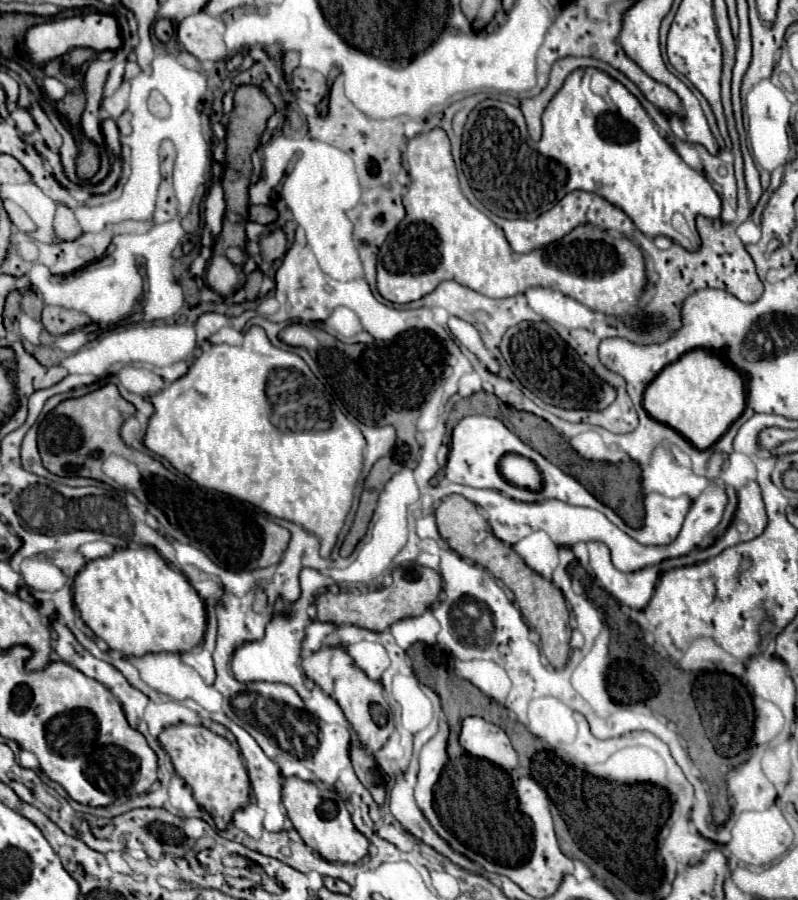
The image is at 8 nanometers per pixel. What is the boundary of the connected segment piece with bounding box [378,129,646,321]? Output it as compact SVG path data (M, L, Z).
M432 129L428 133L420 133L416 135L414 139L408 141L408 149L406 149L406 169L408 169L408 175L410 175L410 187L404 195L404 207L406 207L406 217L400 221L398 229L394 235L388 237L388 241L382 245L380 253L378 253L378 293L392 301L392 303L410 303L410 301L416 301L428 293L432 293L442 281L456 281L464 287L470 287L482 295L488 295L488 297L512 297L512 295L518 295L518 293L524 293L524 287L552 287L552 289L558 289L562 291L564 295L584 303L586 307L590 307L592 311L600 311L600 313L606 313L606 315L612 315L612 317L618 317L622 321L626 321L628 317L634 317L638 313L638 305L640 305L640 297L644 293L644 287L646 287L646 267L644 267L644 257L642 257L642 251L630 241L630 239L614 239L610 237L606 231L600 231L600 229L594 229L592 225L580 225L576 227L570 235L566 235L564 239L560 239L558 243L546 247L546 249L538 249L538 251L532 251L528 255L518 255L512 251L512 247L508 247L508 239L504 235L504 231L500 231L500 227L496 227L482 211L478 211L462 193L460 189L460 183L458 183L458 173L456 173L456 165L452 161L452 153L450 153L450 141L444 133L444 129Z

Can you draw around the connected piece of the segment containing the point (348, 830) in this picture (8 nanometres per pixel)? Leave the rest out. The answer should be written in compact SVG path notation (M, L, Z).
M288 777L282 787L282 803L302 841L330 863L358 863L368 855L368 839L354 827L344 799L332 791L320 791L314 783Z

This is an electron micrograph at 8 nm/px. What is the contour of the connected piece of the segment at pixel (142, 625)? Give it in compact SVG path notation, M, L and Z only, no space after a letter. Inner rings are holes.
M128 547L126 551L114 551L112 557L88 561L88 565L74 577L74 603L82 621L100 637L110 649L116 649L128 657L146 655L152 651L186 653L192 651L204 639L206 609L188 579L168 567L168 563L152 547Z

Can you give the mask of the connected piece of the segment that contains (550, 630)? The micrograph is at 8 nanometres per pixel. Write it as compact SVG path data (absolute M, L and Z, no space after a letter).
M462 495L446 497L436 507L434 515L436 515L440 537L450 545L452 551L456 551L458 555L474 561L476 565L482 565L482 567L490 569L492 575L496 579L500 579L514 593L516 605L522 611L522 617L542 637L540 641L542 641L544 657L548 659L548 663L554 669L562 669L566 665L566 661L568 661L568 655L570 655L568 641L570 641L572 629L568 625L570 613L568 613L568 607L566 607L566 601L564 601L564 595L560 593L560 589L556 589L550 581L546 581L544 577L534 573L520 559L520 555L516 555L516 551L510 545L506 545L500 539L496 539L492 535L492 529L486 523L486 519L476 509L476 505L470 503L468 499L464 499Z

